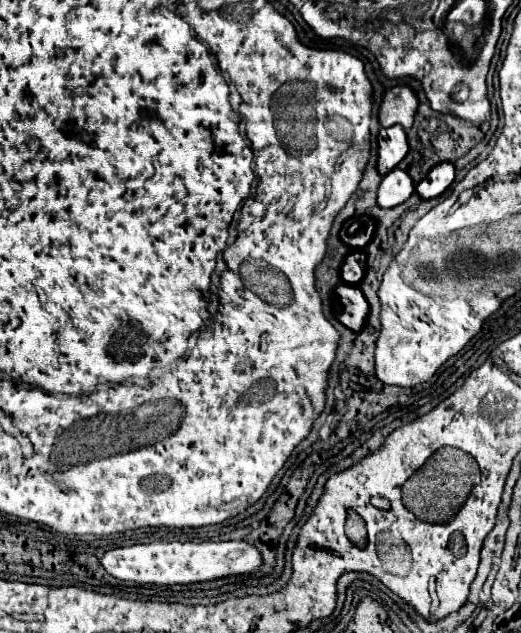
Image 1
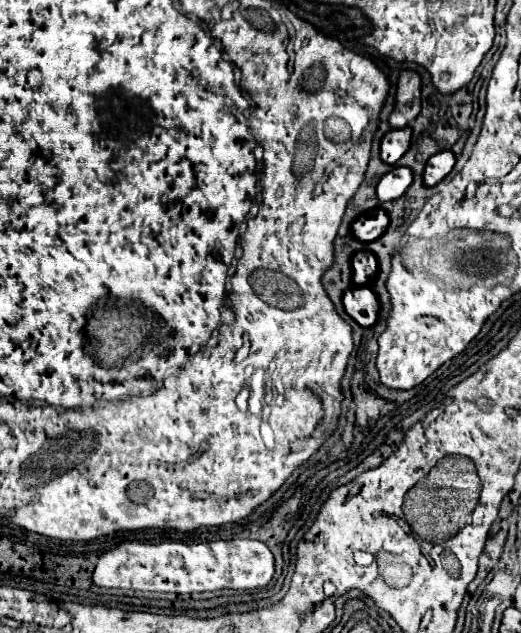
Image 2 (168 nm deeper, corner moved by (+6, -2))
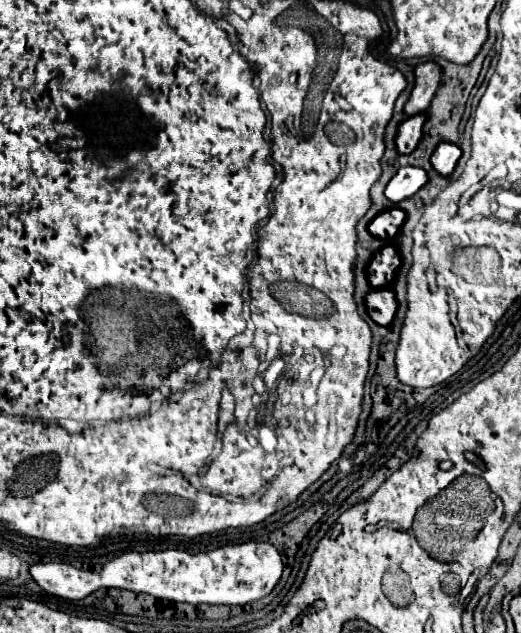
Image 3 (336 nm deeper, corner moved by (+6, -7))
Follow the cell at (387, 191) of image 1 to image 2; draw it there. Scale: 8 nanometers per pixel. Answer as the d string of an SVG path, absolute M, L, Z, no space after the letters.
M392 168L376 186L376 196L380 202L392 202L400 198L408 186L412 184L412 170L410 168Z

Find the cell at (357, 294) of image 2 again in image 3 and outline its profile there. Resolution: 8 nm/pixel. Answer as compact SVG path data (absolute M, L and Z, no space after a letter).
M390 287L386 289L376 289L372 293L366 295L366 305L368 305L368 315L378 323L378 325L390 325L394 315L396 315L396 309L398 309L398 303L396 303L396 295Z

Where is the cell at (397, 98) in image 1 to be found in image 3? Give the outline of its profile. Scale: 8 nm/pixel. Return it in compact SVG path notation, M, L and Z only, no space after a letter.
M426 61L416 67L416 85L412 89L410 101L404 107L406 115L416 115L430 107L430 101L438 91L440 79L442 79L442 67L438 63Z

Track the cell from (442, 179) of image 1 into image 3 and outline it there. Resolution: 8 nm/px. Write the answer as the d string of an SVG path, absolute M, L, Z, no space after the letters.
M440 141L440 145L434 149L430 161L432 161L434 169L436 169L440 175L448 177L448 175L454 171L460 155L462 155L462 151L460 151L460 147L458 147L456 143Z

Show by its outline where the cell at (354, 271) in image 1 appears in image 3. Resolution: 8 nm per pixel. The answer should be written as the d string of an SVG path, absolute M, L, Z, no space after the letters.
M386 245L384 249L380 249L372 263L368 265L368 281L374 289L382 289L388 287L392 283L392 279L396 277L396 271L400 267L400 253L396 251L396 245Z

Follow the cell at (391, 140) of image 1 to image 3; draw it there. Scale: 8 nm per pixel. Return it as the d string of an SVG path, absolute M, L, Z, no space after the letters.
M418 113L402 121L402 125L398 127L398 135L396 135L398 153L412 153L416 149L418 141L422 139L424 121L426 121L426 113Z

